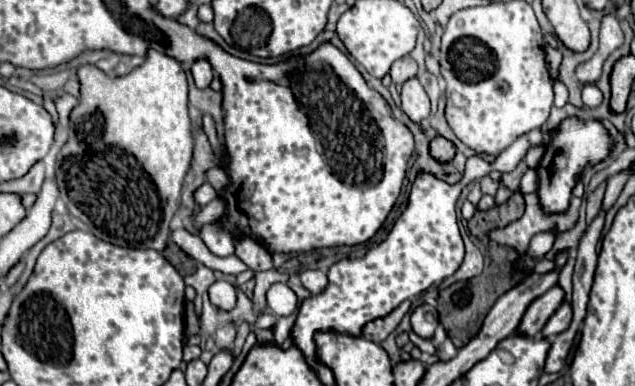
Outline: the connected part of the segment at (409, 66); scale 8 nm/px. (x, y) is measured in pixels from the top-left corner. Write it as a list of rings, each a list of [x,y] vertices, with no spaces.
[[[405,56],[405,58],[399,58],[393,66],[391,66],[391,78],[397,86],[405,84],[409,78],[415,78],[417,76],[417,64],[411,56]]]

